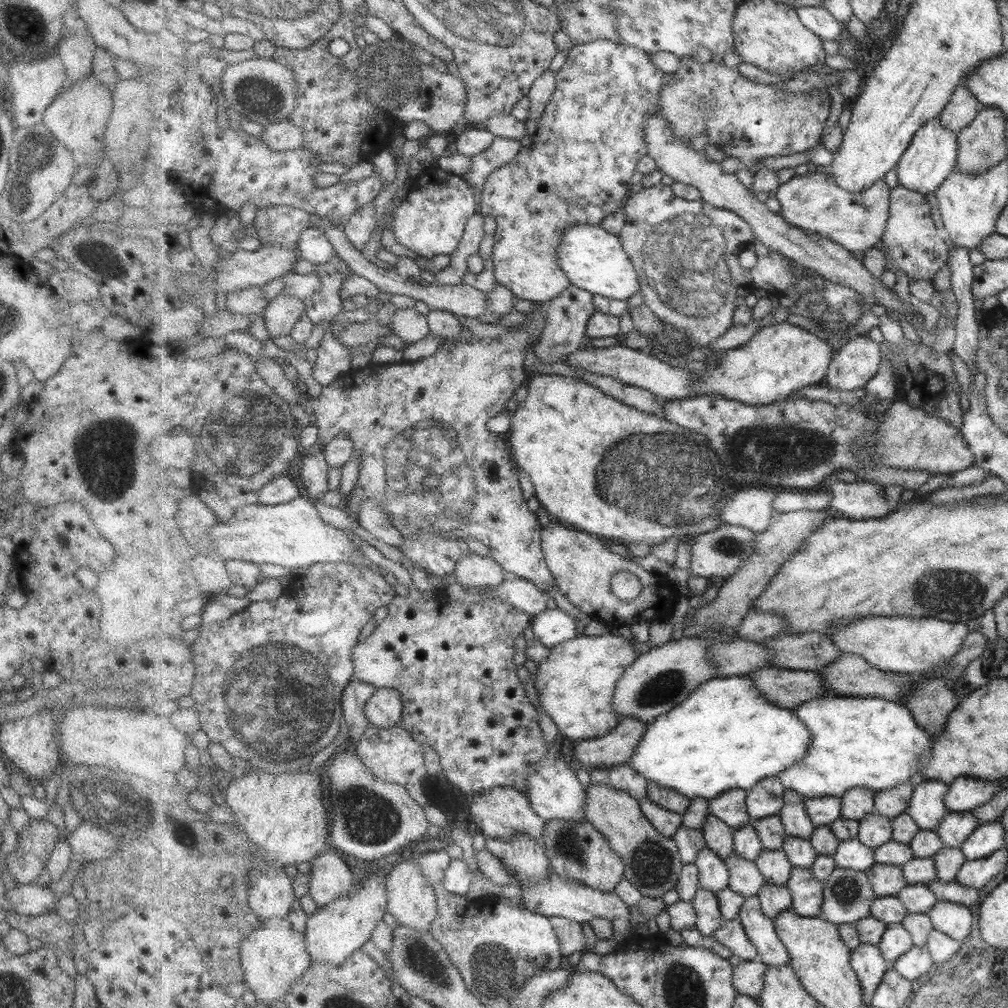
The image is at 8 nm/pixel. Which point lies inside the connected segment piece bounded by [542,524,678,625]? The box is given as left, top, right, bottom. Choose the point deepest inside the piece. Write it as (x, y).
(583, 567)

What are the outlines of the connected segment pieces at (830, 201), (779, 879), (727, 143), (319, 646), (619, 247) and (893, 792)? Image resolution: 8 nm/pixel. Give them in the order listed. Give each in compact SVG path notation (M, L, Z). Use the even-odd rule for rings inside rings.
M827 171L826 173L811 173L799 176L794 175L778 189L776 198L782 207L781 216L785 218L787 224L803 228L805 232L815 232L832 238L849 250L851 254L862 253L864 257L871 248L880 245L887 231L890 218L892 189L885 184L885 180L879 180L872 188L865 189L862 192L851 193L847 189L841 189L837 185L834 176Z
M766 848L755 861L769 883L786 885L792 878L794 866L783 848L779 850Z
M691 56L681 58L681 68L673 75L677 78L673 84L665 85L659 100L657 114L661 115L678 138L692 140L704 132L710 135L710 141L721 146L726 155L742 160L742 168L753 171L757 165L764 165L765 159L774 156L789 156L814 149L821 143L830 114L832 113L831 96L826 90L814 88L810 92L786 92L784 88L773 84L750 82L737 71L737 65L727 67L709 61L697 63Z
M353 562L315 564L307 567L304 575L293 576L287 581L283 593L276 599L253 601L247 609L239 614L233 614L228 619L216 621L213 624L203 624L199 634L189 634L197 635L197 642L190 642L197 670L192 690L194 702L192 723L199 725L211 742L223 746L231 758L237 757L248 761L259 757L269 763L269 766L279 762L298 764L307 761L317 752L333 743L337 734L345 729L342 700L345 688L355 678L354 650L358 645L357 640L359 640L363 628L373 620L375 612L383 606L386 607L395 598L395 595L393 585L389 584L381 573L373 569L355 565Z
M575 224L565 231L559 248L561 268L572 284L595 295L617 300L629 300L631 294L642 292L640 275L625 252L624 243L615 233L597 225Z
M910 780L907 784L877 791L875 812L890 819L908 813L915 786L916 781Z

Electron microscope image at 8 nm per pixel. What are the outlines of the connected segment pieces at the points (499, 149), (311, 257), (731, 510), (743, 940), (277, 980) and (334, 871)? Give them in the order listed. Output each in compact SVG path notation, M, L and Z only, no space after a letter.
M496 137L491 148L473 156L473 166L464 179L472 186L478 198L483 197L483 191L485 191L490 176L511 162L521 150L522 142L520 140Z
M312 226L301 232L298 248L301 251L301 258L313 266L322 266L327 264L333 255L338 256L329 237L320 229Z
M763 488L743 489L730 499L721 514L722 525L737 525L762 533L779 513L774 502L777 494Z
M741 917L725 920L714 932L714 937L721 943L733 950L735 956L741 961L755 961L759 959L759 952L751 942Z
M287 918L265 919L242 943L240 953L244 984L257 998L257 1003L282 1000L289 989L312 967L306 933L299 932Z
M332 846L312 861L308 878L309 892L320 907L347 898L357 888L344 854Z

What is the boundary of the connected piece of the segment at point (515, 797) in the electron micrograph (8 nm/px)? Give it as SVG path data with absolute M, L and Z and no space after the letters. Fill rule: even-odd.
M495 787L491 791L483 791L473 798L470 805L472 827L477 828L483 836L506 841L513 835L523 833L531 835L537 842L542 842L547 822L533 810L532 801L520 789L513 787Z

